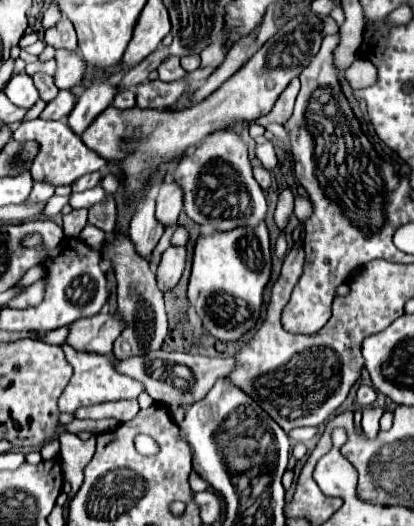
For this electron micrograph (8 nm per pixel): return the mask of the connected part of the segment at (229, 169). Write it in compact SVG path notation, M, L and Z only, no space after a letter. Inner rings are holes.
M232 129L212 133L192 155L182 157L176 165L174 181L184 189L186 215L198 225L212 225L216 231L230 231L246 225L260 225L266 219L268 205L264 191L252 177L252 165L244 141Z

